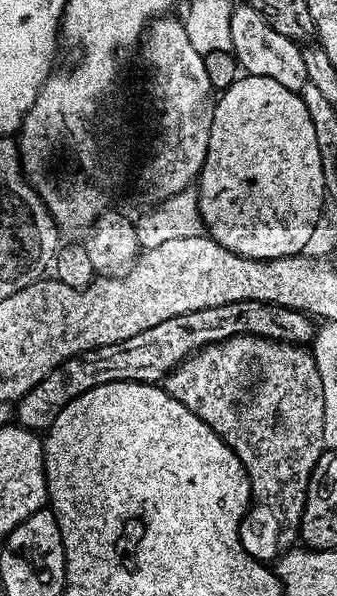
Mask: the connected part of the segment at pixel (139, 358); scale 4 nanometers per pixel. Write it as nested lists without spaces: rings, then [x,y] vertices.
[[[236,300],[236,304],[224,304],[220,308],[200,308],[200,312],[172,316],[172,320],[163,320],[161,324],[147,328],[128,340],[120,340],[120,344],[104,344],[104,348],[92,348],[60,364],[16,404],[17,421],[35,432],[49,431],[56,416],[60,416],[62,409],[76,400],[76,396],[100,384],[113,382],[161,383],[184,359],[191,358],[205,346],[241,334],[251,334],[273,342],[310,344],[316,335],[316,322],[311,315],[302,314],[299,310],[260,300]]]

